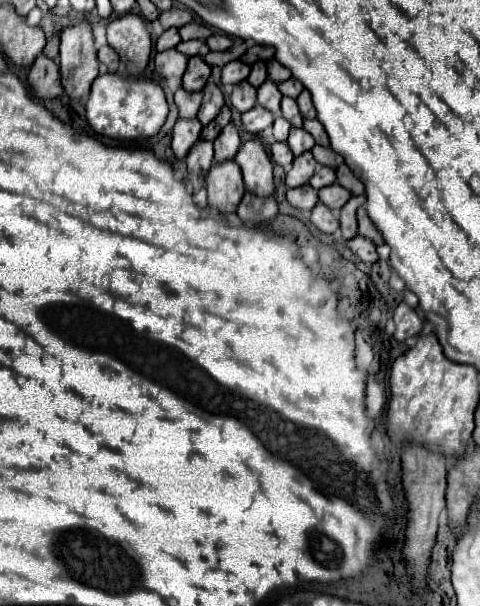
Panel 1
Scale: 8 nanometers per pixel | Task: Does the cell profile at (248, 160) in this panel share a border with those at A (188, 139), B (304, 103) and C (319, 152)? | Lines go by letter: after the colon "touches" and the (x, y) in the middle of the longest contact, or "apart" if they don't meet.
A: apart
B: apart
C: apart

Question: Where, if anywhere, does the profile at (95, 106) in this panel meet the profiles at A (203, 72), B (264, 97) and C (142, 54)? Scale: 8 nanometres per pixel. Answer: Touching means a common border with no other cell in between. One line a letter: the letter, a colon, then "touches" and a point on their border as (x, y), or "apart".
A: apart
B: apart
C: touches (134, 77)

